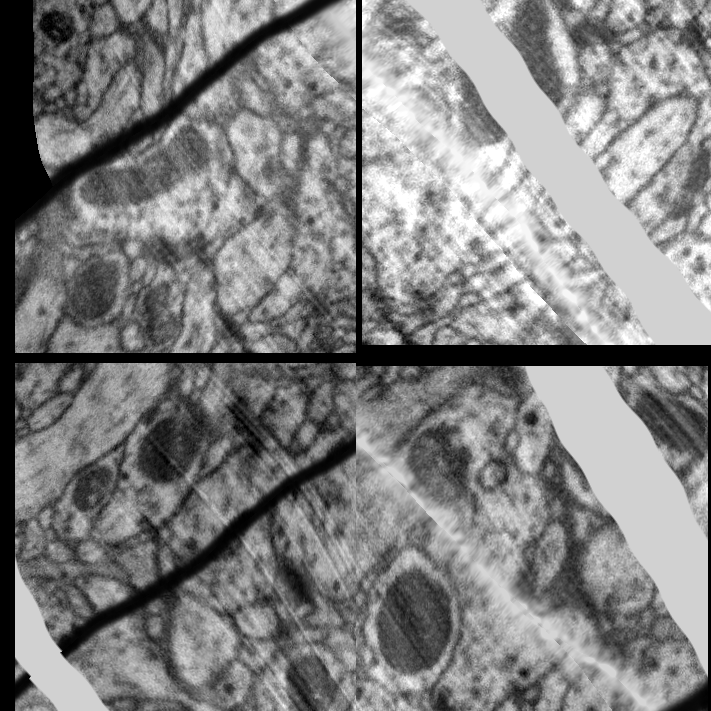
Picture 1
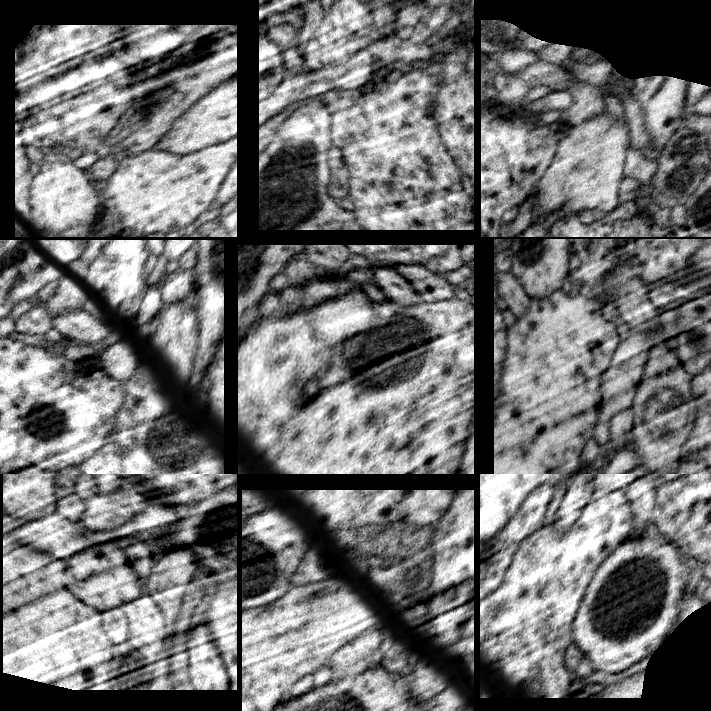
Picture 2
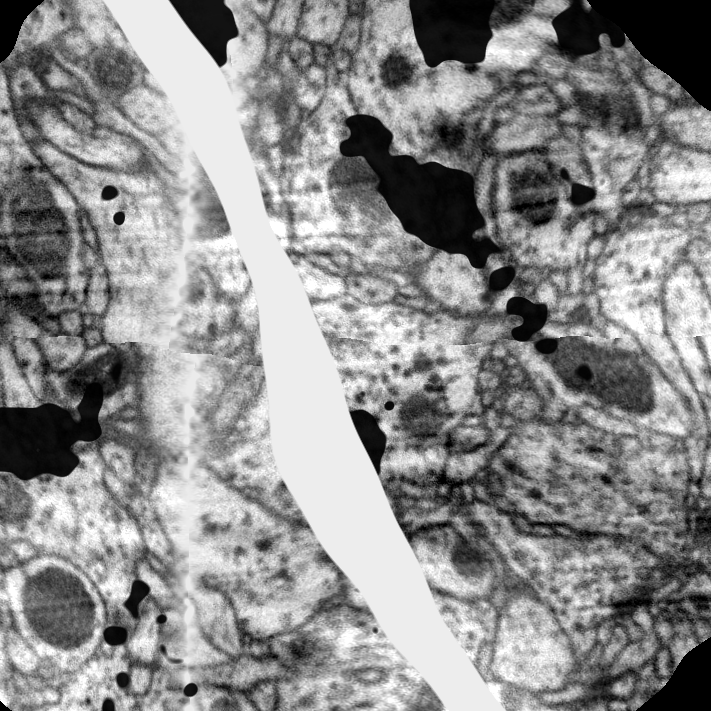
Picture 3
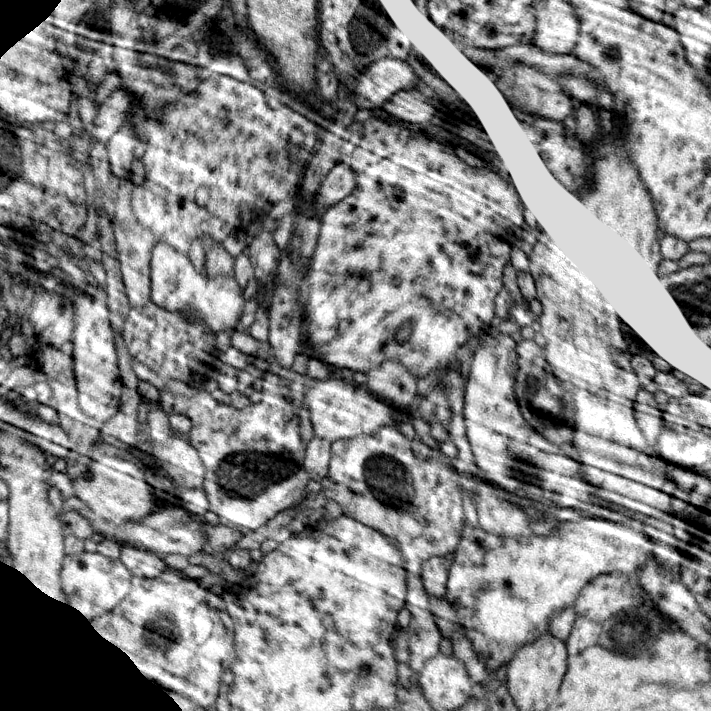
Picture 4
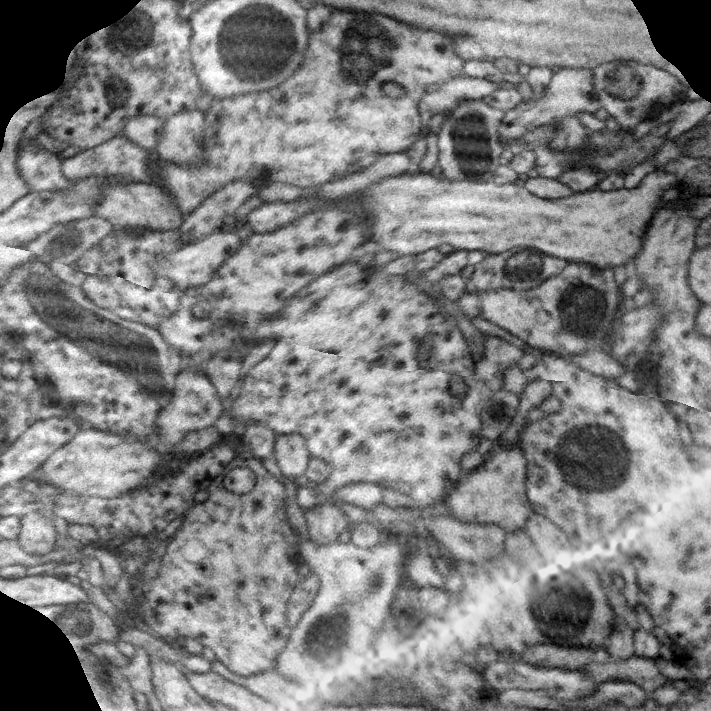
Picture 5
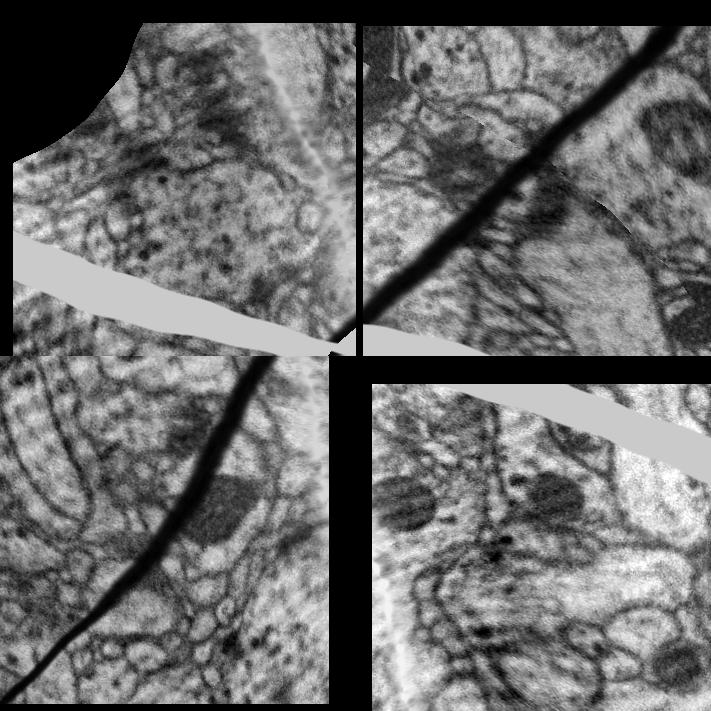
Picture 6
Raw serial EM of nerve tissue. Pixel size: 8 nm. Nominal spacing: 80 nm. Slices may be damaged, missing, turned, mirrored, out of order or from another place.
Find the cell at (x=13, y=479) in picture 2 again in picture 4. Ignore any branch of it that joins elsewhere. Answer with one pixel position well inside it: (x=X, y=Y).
(x=445, y=684)

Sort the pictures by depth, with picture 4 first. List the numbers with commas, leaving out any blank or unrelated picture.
4, 6, 5, 1, 3, 2

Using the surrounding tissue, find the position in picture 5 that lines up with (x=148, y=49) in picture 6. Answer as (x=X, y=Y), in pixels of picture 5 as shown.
(x=29, y=562)

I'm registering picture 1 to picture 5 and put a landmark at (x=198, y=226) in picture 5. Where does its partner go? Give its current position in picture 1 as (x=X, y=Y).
(x=175, y=29)

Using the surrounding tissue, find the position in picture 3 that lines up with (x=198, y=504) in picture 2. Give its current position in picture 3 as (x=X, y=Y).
(x=278, y=167)

